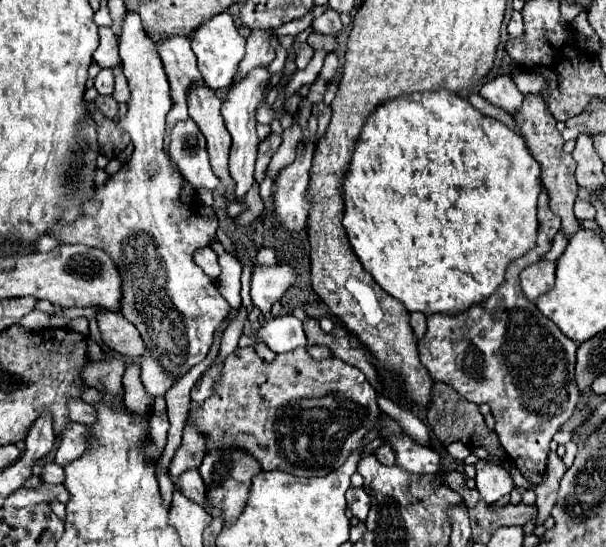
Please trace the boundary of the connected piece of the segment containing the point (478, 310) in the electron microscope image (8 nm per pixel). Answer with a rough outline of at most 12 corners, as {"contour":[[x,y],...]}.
{"contour":[[560,229],[538,245],[466,313],[430,315],[434,381],[488,403],[530,483],[570,419],[576,343],[520,291]]}

